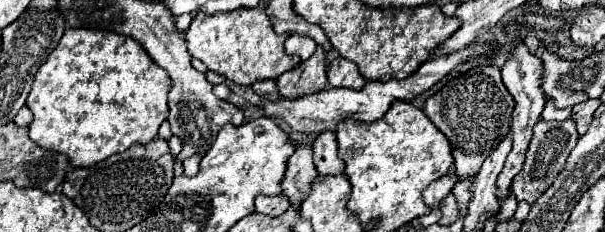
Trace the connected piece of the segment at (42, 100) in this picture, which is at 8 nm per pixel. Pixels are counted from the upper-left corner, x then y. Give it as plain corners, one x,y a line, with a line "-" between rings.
69,28
35,74
33,88
27,96
27,106
35,116
29,124
29,136
39,146
65,154
73,166
87,168
111,154
125,152
131,144
151,142
157,136
161,122
167,118
169,90
169,74
163,72
133,38
109,30

